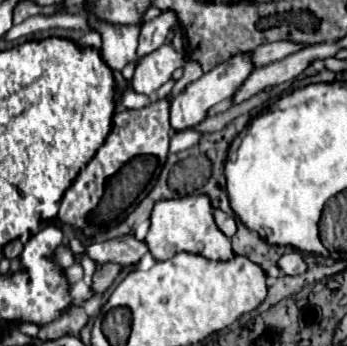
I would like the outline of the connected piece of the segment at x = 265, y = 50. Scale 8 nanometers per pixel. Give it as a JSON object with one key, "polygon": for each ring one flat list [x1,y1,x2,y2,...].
{"polygon":[[293,41,265,43,265,45,259,45,257,49,253,49,253,61,255,61,255,67,265,67,265,65,281,61,305,47,307,47,305,43,293,43]]}

